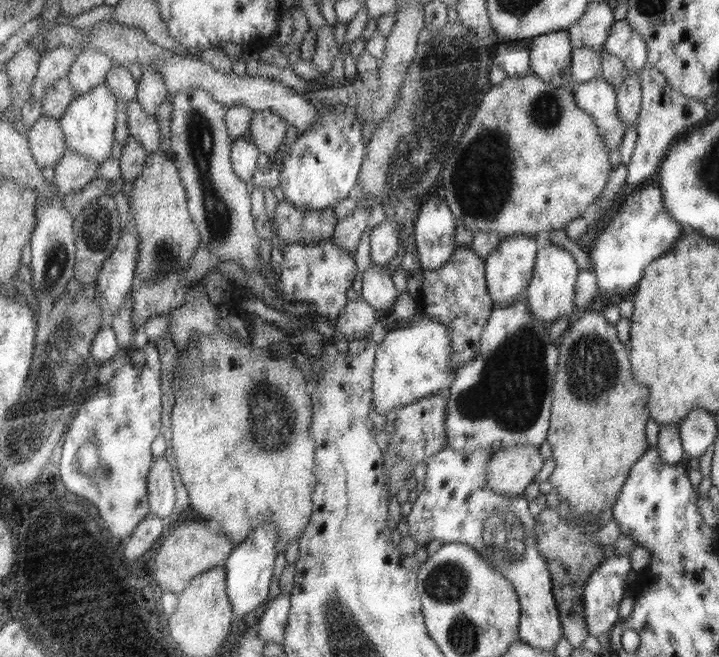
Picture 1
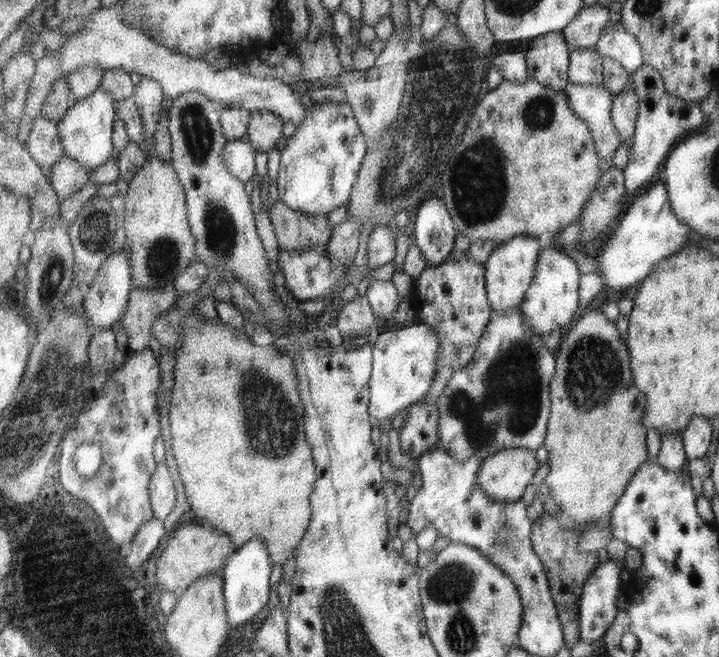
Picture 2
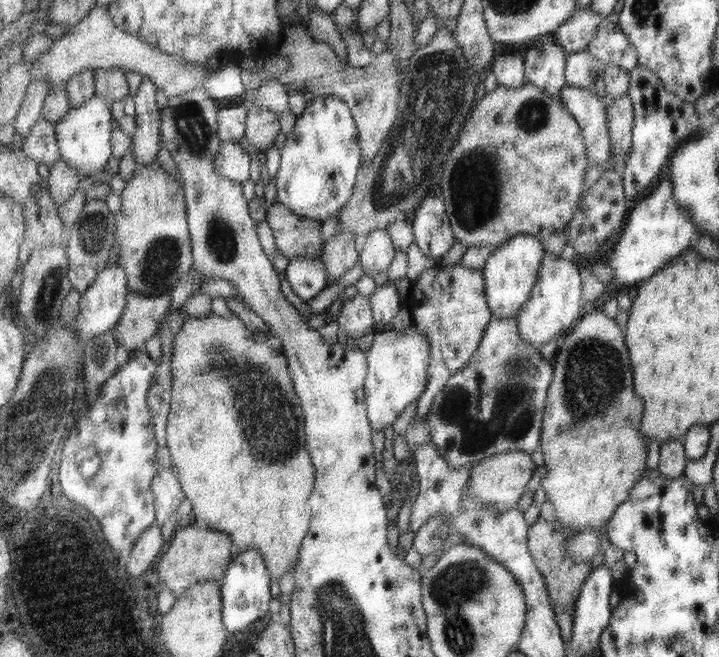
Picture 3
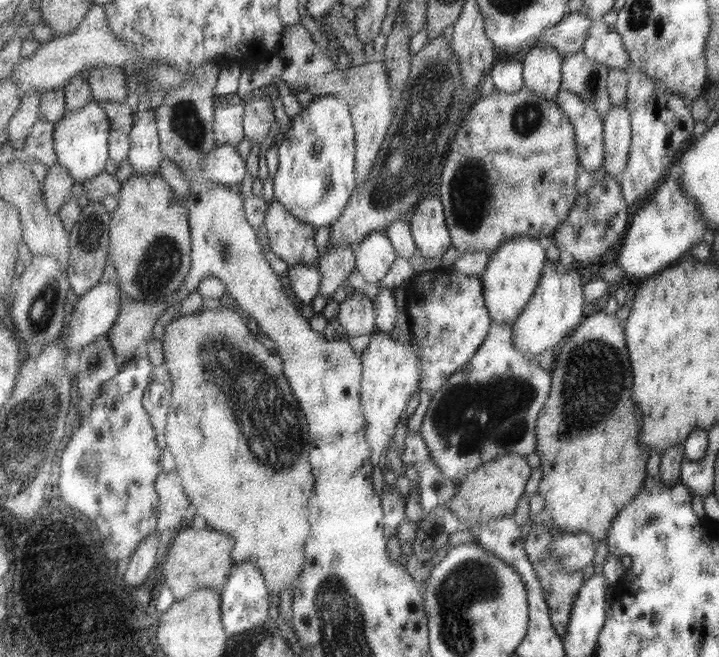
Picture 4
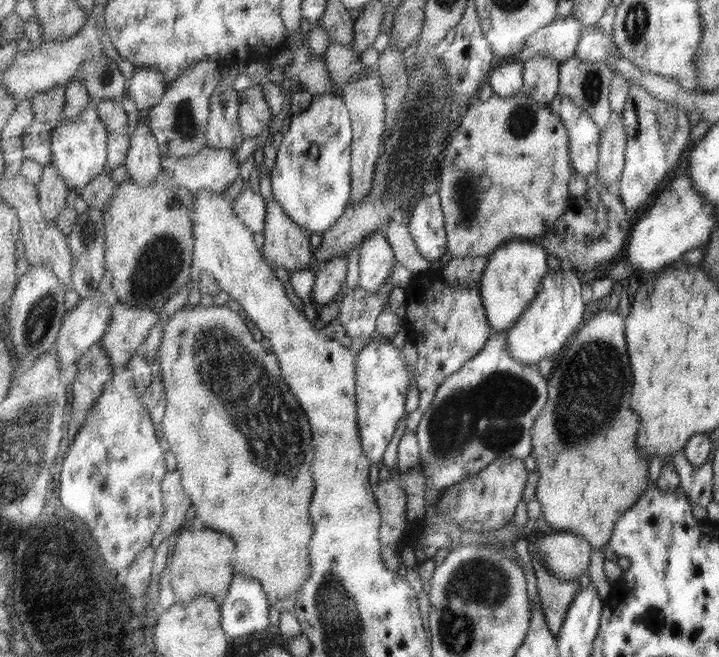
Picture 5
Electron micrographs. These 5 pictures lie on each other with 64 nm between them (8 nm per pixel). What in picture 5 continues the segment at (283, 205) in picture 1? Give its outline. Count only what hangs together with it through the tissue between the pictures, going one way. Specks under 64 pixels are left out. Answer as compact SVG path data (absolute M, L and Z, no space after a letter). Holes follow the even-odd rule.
M279 201L267 202L266 229L263 232L263 257L266 262L288 271L305 270L315 262L309 242L311 232L291 220Z

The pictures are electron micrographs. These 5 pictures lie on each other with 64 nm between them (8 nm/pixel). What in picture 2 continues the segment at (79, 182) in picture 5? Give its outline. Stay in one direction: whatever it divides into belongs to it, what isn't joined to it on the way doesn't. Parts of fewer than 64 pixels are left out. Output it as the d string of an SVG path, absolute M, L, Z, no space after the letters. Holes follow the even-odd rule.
M99 88L91 96L77 101L58 121L59 134L63 139L66 155L91 171L105 165L113 156L114 122L119 119L116 104L111 94L104 88Z

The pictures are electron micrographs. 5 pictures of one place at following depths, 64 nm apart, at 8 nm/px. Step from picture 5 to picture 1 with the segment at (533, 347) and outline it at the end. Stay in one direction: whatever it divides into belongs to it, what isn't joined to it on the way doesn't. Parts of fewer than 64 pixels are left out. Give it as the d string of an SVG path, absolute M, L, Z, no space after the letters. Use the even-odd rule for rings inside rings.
M552 242L542 247L538 251L534 278L526 291L530 299L531 313L535 317L539 317L547 325L551 325L552 322L562 316L565 317L565 315L572 319L578 313L575 301L578 291L577 276L579 276L579 272L579 266L577 266L577 262L575 262L571 252L567 252L561 246L555 246Z

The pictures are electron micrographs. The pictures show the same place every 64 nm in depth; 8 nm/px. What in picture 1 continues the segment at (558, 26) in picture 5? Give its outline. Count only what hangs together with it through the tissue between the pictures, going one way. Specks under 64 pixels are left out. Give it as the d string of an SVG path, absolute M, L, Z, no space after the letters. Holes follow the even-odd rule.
M607 1L592 2L586 13L568 30L574 46L603 52L605 41L615 24L613 9Z

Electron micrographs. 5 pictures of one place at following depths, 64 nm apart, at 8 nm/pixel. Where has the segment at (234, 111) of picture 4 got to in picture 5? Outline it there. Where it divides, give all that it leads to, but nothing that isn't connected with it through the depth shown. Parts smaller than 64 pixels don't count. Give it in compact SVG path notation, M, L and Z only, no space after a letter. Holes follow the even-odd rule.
M221 84L210 96L210 118L208 142L217 150L237 150L245 135L239 120L242 101L240 92L233 87L226 89Z

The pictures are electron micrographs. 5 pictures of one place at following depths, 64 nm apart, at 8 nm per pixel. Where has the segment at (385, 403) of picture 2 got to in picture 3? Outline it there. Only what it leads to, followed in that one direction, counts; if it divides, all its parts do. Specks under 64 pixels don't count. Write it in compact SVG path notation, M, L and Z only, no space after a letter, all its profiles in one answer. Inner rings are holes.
M414 324L406 332L378 329L373 337L372 346L367 351L367 405L370 423L376 432L393 426L395 420L403 414L403 410L415 400L419 401L425 392L429 381L430 339L423 335L423 332L417 331L417 327Z

